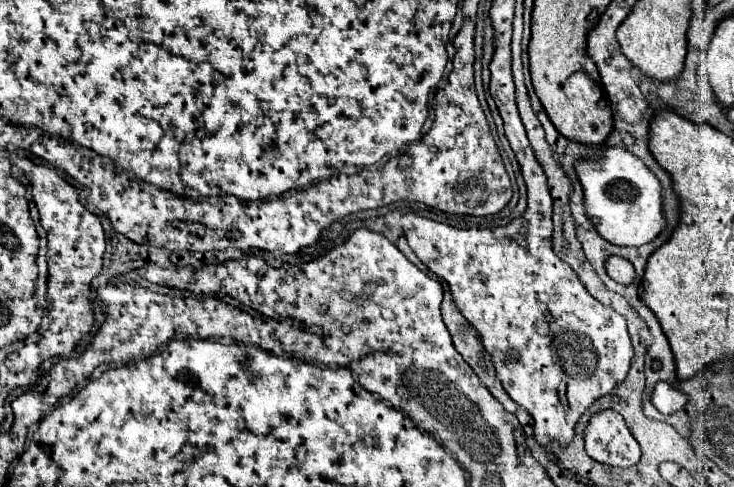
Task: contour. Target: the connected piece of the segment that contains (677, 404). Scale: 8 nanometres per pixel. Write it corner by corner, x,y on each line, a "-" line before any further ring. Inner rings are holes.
658,383
650,401
660,413
676,413
680,407
686,405
686,395
672,389
668,383

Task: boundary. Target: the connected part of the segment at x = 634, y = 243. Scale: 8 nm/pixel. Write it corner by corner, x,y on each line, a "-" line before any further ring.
608,147
600,161
578,161
576,173
584,189
586,211
596,217
598,233
622,247
640,247
658,237
666,227
662,209
662,185
658,177
634,153
622,147

